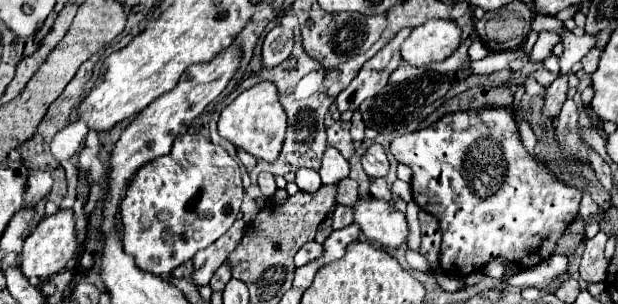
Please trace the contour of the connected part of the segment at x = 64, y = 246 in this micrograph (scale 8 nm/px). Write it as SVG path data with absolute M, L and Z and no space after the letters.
M70 208L58 210L52 216L44 216L24 240L24 250L22 250L24 260L20 270L24 272L26 278L48 278L60 272L62 268L66 268L68 260L72 260L76 252L78 252L78 242L76 242L76 230L74 230L74 212Z

